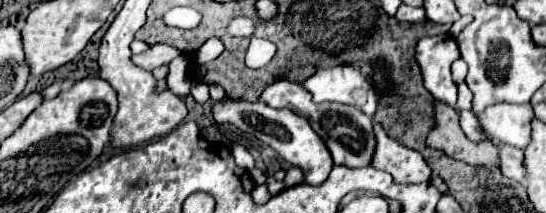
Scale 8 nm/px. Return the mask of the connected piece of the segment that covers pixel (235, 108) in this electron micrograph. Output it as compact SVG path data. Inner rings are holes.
M219 101L217 103L217 111L215 111L215 121L217 123L233 123L235 127L239 127L245 133L255 135L259 141L263 141L265 145L273 147L277 151L277 155L285 161L289 161L291 165L299 167L303 171L303 181L307 185L321 185L333 167L333 159L329 149L323 145L321 137L311 129L309 121L289 109L271 109L267 105L263 105L263 101L257 103L249 103L249 101Z

